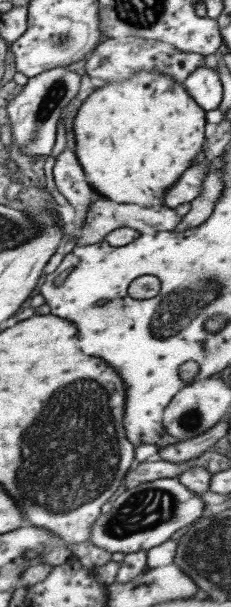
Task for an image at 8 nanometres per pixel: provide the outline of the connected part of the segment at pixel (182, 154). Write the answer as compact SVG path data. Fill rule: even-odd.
M149 73L148 82L111 80L89 94L73 118L75 157L93 192L116 203L139 208L163 208L162 194L189 168L205 142L204 111L185 93L182 84L161 73Z

